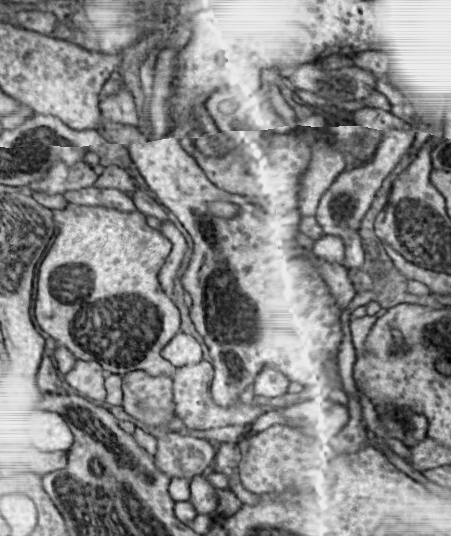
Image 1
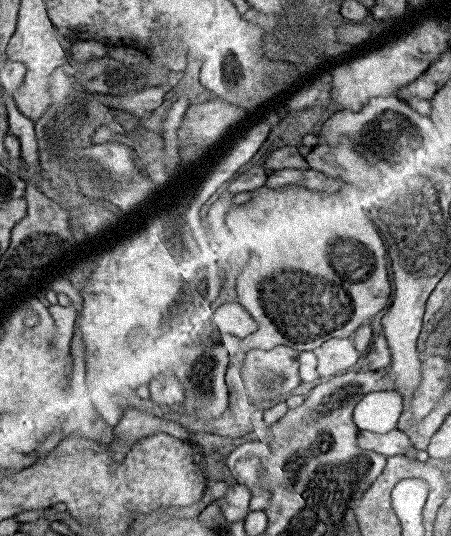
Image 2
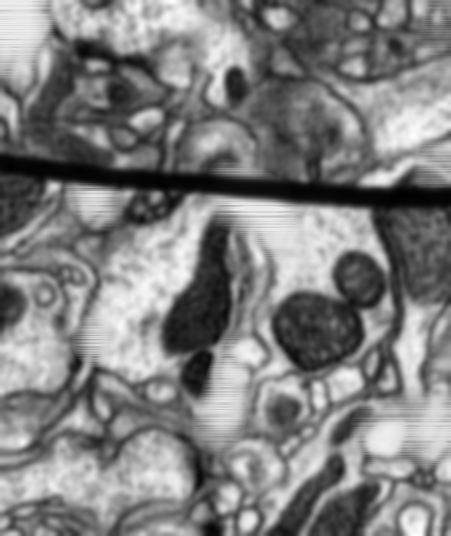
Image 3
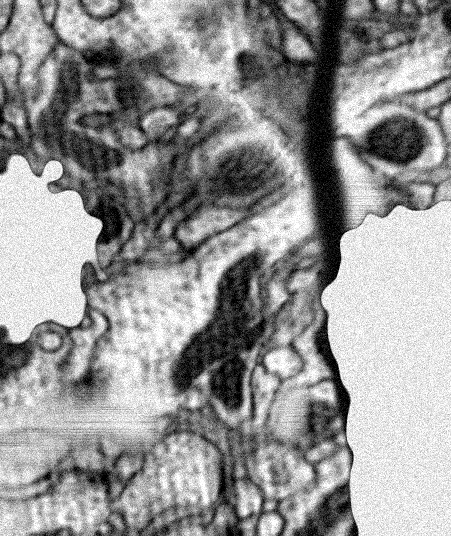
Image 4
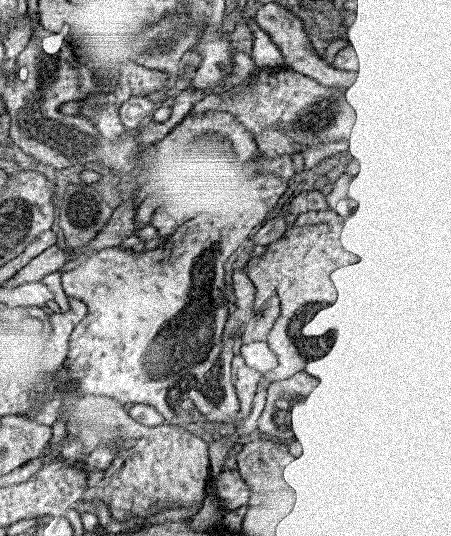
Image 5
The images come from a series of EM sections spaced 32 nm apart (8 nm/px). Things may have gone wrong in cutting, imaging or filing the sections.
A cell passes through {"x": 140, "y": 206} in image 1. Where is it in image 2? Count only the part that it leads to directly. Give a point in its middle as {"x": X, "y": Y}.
{"x": 256, "y": 177}

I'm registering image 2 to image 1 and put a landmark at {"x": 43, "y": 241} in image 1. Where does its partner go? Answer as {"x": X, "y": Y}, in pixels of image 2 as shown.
{"x": 379, "y": 217}

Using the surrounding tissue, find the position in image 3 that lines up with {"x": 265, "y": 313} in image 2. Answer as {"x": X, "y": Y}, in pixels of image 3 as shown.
{"x": 278, "y": 339}

